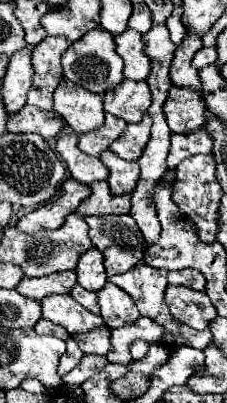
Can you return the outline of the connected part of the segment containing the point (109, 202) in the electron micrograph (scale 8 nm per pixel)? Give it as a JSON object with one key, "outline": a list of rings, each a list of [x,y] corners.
{"outline":[[[97,181],[91,185],[93,193],[91,197],[87,197],[79,207],[77,213],[81,217],[87,215],[121,215],[121,213],[129,213],[129,195],[111,195],[107,181]]]}

